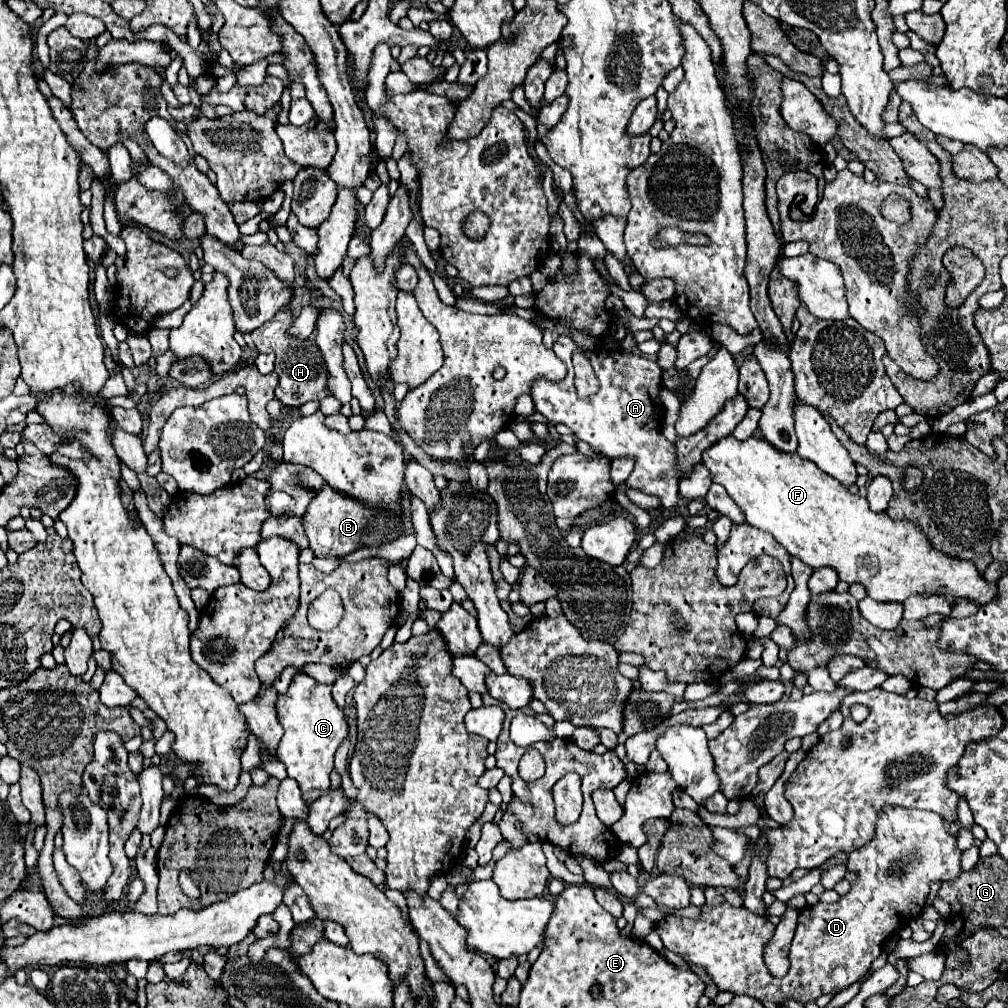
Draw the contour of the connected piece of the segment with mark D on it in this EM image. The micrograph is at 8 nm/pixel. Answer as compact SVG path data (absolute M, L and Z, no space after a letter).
M902 807L884 809L876 821L874 839L848 855L848 871L858 873L858 881L852 883L850 891L836 903L816 903L800 911L796 935L790 945L790 969L784 977L770 975L764 963L764 949L773 937L775 926L768 919L750 913L746 907L736 909L728 903L718 907L704 905L704 913L698 919L678 919L676 915L664 915L656 923L656 933L660 935L666 949L674 951L684 961L706 969L720 991L734 991L736 995L746 993L760 1001L768 999L774 1003L780 1003L788 997L794 997L802 1003L816 1001L820 995L840 993L852 983L860 981L868 973L872 961L880 955L886 937L894 935L906 923L896 919L918 917L924 909L924 899L930 893L930 883L956 879L962 873L960 859L962 851L956 847L956 837L946 831L946 821L938 813Z

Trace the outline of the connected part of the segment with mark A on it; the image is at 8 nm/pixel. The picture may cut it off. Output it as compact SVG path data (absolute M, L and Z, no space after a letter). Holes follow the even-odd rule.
M560 335L554 343L556 355L568 367L568 375L558 383L548 383L544 379L532 385L532 399L538 413L542 413L552 425L564 423L572 429L574 437L586 441L592 449L614 459L632 457L634 471L626 479L626 487L638 489L646 495L654 495L660 499L662 507L676 507L678 503L678 459L676 447L662 435L664 425L664 409L660 401L662 389L662 369L656 361L650 361L642 355L622 353L620 349L582 349L570 335ZM584 351L592 361L592 367L598 375L600 389L596 395L588 399L578 399L574 389L574 369L572 369L572 353Z

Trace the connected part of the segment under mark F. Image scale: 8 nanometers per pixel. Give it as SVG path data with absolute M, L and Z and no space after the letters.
M726 435L702 453L702 463L710 471L712 481L720 483L728 491L750 525L774 535L774 539L790 555L802 559L814 569L830 565L838 571L842 581L862 583L874 601L902 603L912 593L942 593L950 605L960 597L968 597L984 605L996 595L996 585L986 583L972 561L956 561L942 555L930 545L914 523L890 519L886 513L872 513L864 497L844 489L834 477L828 477L816 465L812 465L812 461L802 459L798 453L780 451L764 437L752 435L746 441L740 441L732 435Z

